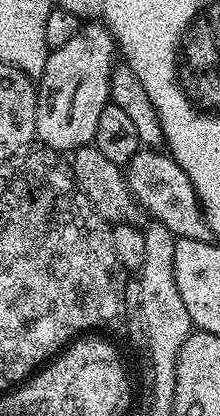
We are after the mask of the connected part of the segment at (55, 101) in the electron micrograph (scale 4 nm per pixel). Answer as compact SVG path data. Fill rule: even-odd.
M89 22L80 28L71 38L71 42L50 51L47 62L43 66L43 74L36 81L37 109L35 110L36 139L42 140L49 148L57 152L72 154L79 148L92 145L95 138L95 125L99 122L99 114L111 103L109 98L109 79L115 67L115 41L108 27L101 22Z

